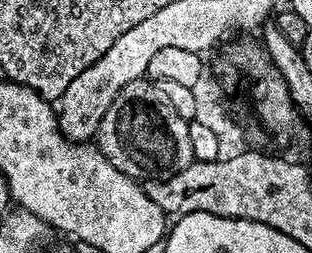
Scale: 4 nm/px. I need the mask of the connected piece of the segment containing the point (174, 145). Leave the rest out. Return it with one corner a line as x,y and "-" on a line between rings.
147,78
130,82
110,102
110,110
102,118
94,143
101,154
110,158
122,174
131,180
165,180
170,174
186,170
194,160
194,146
190,143
189,121
177,114
174,106
162,98
155,83

